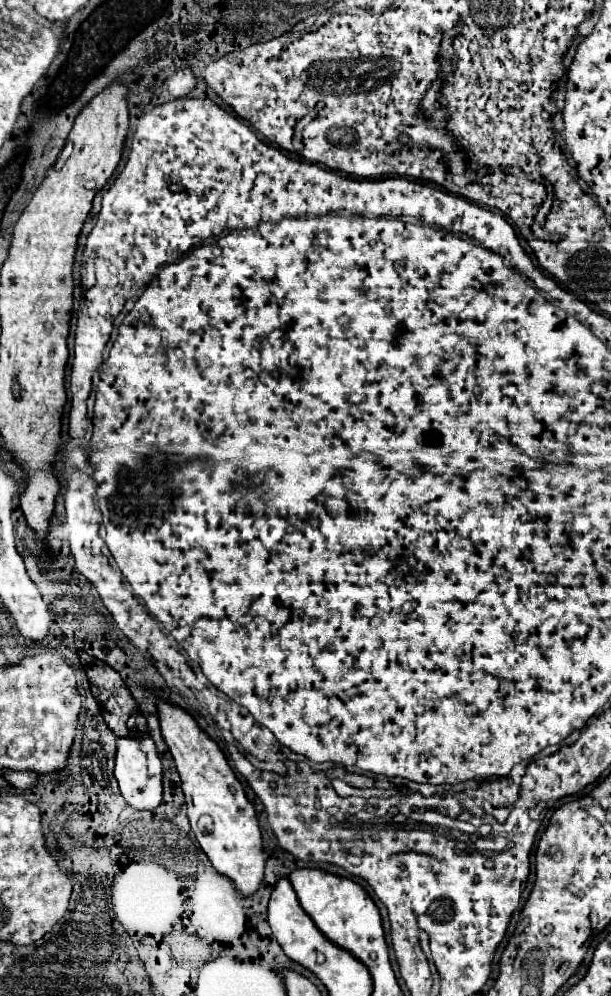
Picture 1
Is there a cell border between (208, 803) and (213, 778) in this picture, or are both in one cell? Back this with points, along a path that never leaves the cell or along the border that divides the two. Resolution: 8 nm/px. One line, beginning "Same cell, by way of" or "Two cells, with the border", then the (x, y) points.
Same cell, by way of (216, 788)

